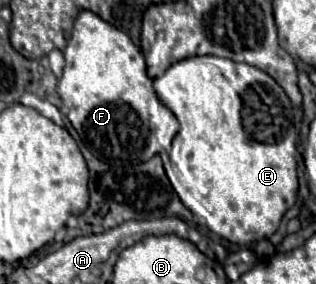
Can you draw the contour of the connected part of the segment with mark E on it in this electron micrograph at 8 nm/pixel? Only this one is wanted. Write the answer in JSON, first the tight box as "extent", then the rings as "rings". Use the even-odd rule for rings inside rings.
{"extent":[155,56,299,244],"rings":[[[193,56],[169,66],[163,76],[155,78],[155,92],[181,124],[169,153],[175,172],[166,173],[182,203],[201,216],[211,232],[229,242],[249,244],[271,236],[283,214],[295,204],[299,188],[293,106],[283,88],[255,66],[217,56]]]}

